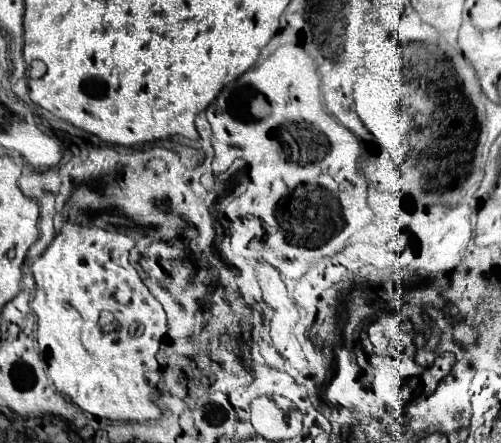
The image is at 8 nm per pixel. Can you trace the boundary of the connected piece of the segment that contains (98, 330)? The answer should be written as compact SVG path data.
M66 222L48 250L32 264L36 278L32 308L38 316L38 344L40 352L46 354L50 378L58 392L82 410L118 422L146 422L162 416L162 408L154 400L160 394L158 382L152 382L148 373L160 371L156 352L168 332L168 318L162 304L150 294L138 272L130 266L128 252L132 246L134 240L121 232L94 224Z

